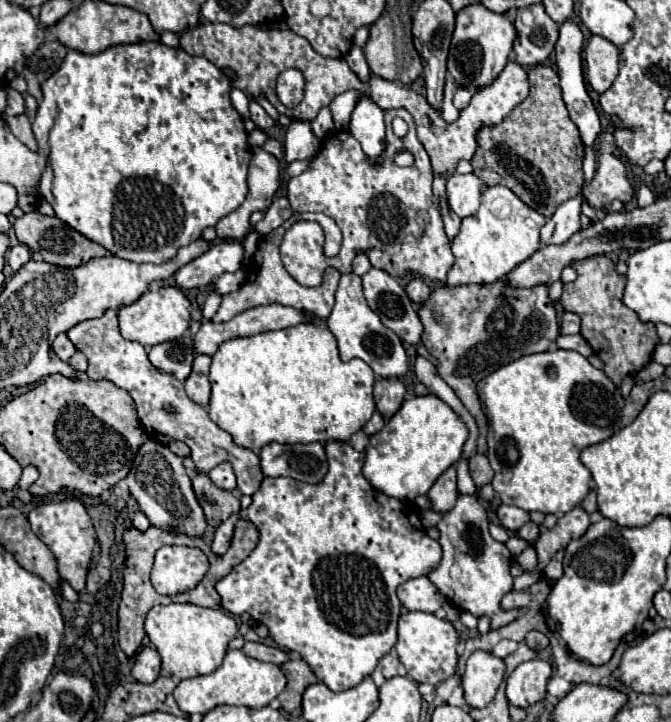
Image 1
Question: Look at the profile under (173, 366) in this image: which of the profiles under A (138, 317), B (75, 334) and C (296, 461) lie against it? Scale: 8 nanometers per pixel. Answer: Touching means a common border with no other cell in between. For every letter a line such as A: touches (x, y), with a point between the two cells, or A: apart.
A: touches (166, 341)
B: touches (161, 369)
C: apart

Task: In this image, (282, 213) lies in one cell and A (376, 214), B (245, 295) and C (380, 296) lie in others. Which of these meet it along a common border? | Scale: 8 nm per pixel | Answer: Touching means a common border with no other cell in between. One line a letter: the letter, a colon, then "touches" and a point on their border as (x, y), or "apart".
A: touches (290, 204)
B: touches (278, 226)
C: apart

